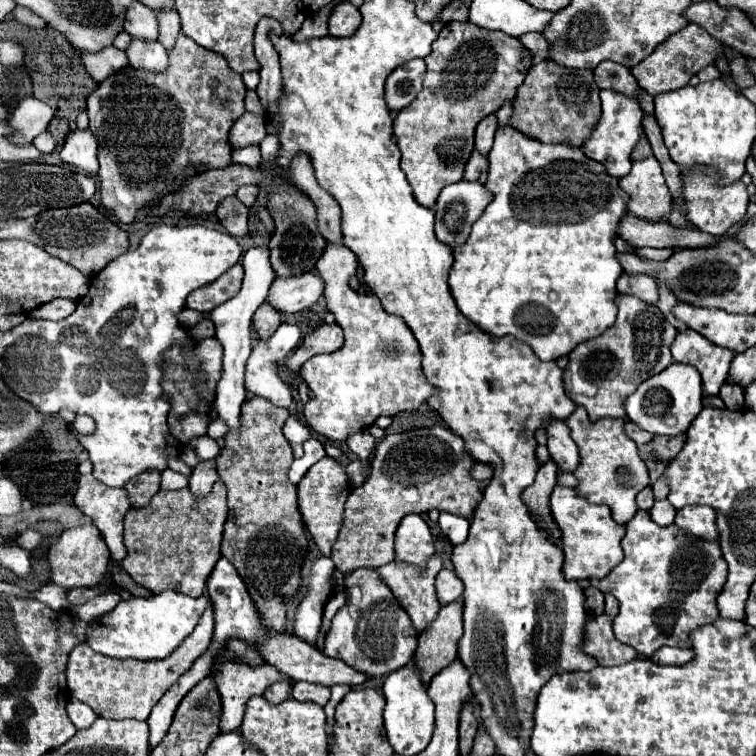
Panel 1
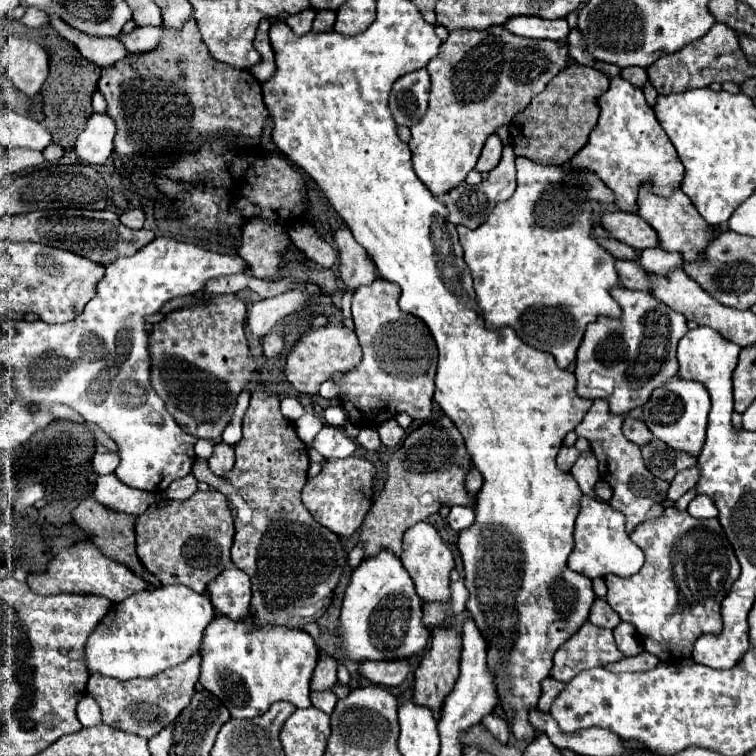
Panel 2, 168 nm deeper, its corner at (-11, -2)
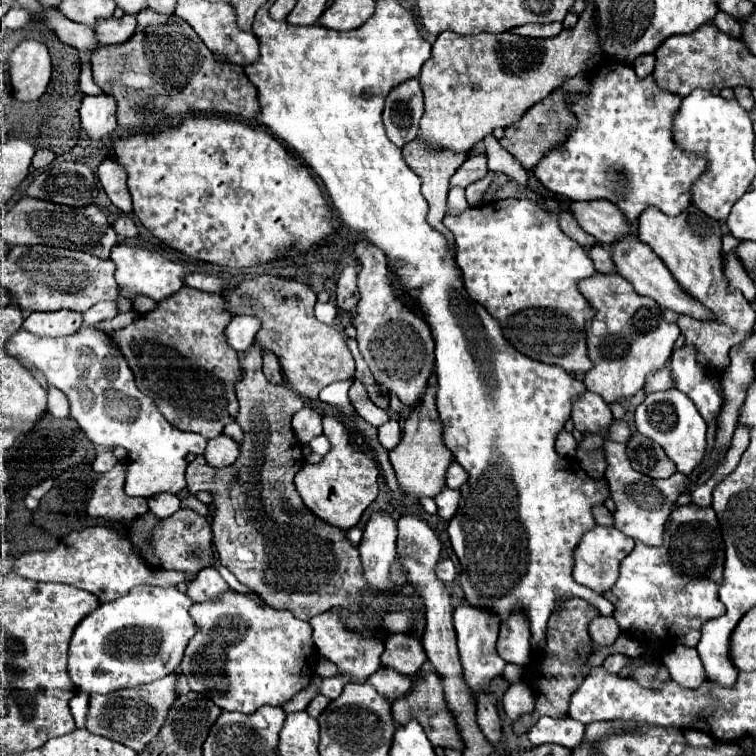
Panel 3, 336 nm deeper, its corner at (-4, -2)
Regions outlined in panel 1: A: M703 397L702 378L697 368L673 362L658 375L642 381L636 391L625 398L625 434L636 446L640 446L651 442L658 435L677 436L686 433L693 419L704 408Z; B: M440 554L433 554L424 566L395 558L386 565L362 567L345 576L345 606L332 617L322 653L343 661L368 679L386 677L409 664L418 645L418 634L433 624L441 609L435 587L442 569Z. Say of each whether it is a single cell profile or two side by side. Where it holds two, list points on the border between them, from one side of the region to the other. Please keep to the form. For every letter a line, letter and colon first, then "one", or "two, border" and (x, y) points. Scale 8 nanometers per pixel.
A: two, border (626, 420), (628, 419), (656, 435)
B: two, border (374, 568), (373, 570), (379, 579), (390, 590), (393, 598), (405, 611), (417, 634)

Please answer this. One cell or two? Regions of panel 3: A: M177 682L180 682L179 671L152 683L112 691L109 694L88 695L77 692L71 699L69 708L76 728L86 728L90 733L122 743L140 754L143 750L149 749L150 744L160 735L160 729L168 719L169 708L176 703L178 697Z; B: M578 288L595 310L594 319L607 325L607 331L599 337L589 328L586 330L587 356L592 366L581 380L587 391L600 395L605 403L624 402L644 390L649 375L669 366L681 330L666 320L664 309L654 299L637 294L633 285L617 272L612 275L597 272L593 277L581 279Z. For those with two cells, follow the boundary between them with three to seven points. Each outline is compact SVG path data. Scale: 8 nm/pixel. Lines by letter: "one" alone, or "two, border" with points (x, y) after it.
A: two, border (90, 695), (88, 711), (86, 727)
B: one

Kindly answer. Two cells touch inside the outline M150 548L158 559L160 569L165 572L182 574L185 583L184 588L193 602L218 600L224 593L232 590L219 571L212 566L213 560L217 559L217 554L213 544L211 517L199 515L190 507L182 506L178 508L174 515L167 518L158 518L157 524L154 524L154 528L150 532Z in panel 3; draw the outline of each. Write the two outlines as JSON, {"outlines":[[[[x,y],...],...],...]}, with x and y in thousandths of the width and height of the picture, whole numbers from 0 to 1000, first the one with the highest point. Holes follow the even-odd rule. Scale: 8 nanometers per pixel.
{"outlines":[[[[241,669],[230,681],[209,685],[198,704],[198,725],[218,757],[241,759],[243,771],[255,770],[265,755],[282,747],[287,739],[282,720],[279,684],[263,681],[251,671]]],[[[282,749],[265,755],[255,770],[245,771],[243,778],[255,796],[276,796],[288,794],[306,776]]]]}

